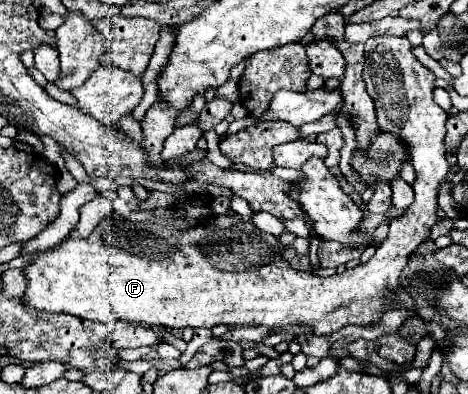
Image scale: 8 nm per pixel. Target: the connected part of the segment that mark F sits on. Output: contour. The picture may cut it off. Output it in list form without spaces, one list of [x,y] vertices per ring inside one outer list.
[[[370,37],[366,43],[364,43],[364,55],[366,55],[366,63],[364,63],[364,71],[362,71],[362,79],[366,83],[366,91],[368,95],[374,99],[374,107],[376,107],[376,119],[378,119],[378,125],[380,129],[384,131],[392,131],[396,135],[400,135],[404,139],[404,143],[410,147],[410,163],[414,165],[416,173],[418,173],[418,179],[414,181],[414,193],[416,193],[416,199],[414,203],[408,207],[408,215],[404,215],[404,219],[396,219],[390,223],[390,233],[388,233],[388,239],[384,243],[378,245],[374,257],[368,261],[368,263],[360,263],[356,265],[354,269],[346,269],[344,273],[336,273],[332,277],[318,277],[314,273],[308,273],[308,271],[298,271],[294,267],[290,267],[284,257],[282,257],[282,247],[278,243],[278,239],[274,235],[266,235],[262,231],[258,231],[250,221],[236,221],[232,217],[216,217],[212,221],[206,221],[206,223],[200,223],[196,227],[190,227],[190,229],[184,229],[184,231],[178,231],[178,229],[168,229],[168,227],[154,227],[154,229],[140,229],[136,223],[130,223],[122,217],[114,217],[114,215],[108,215],[86,239],[72,239],[72,237],[66,237],[56,249],[50,249],[50,251],[44,251],[40,255],[34,257],[34,261],[26,267],[22,267],[24,271],[24,277],[26,277],[26,291],[22,295],[22,303],[28,307],[28,311],[32,315],[40,315],[40,313],[66,313],[66,315],[74,315],[74,317],[80,317],[80,319],[88,319],[88,321],[98,321],[98,323],[110,323],[110,321],[130,321],[130,323],[142,323],[146,327],[166,327],[166,329],[174,329],[174,327],[214,327],[214,325],[228,325],[228,327],[258,327],[258,325],[288,325],[292,321],[300,321],[308,327],[314,329],[316,335],[330,335],[334,331],[338,331],[340,327],[344,325],[370,325],[374,321],[378,321],[382,317],[384,311],[388,311],[384,305],[388,303],[398,303],[394,309],[398,307],[408,307],[408,309],[416,309],[416,303],[412,299],[410,293],[406,291],[396,291],[396,283],[400,283],[400,275],[402,275],[402,267],[408,265],[408,257],[424,243],[430,239],[430,229],[436,225],[436,191],[442,183],[442,179],[448,175],[448,163],[446,163],[446,155],[444,155],[444,135],[446,135],[446,119],[448,119],[448,113],[442,111],[440,105],[434,103],[434,79],[436,75],[432,71],[428,71],[414,55],[412,55],[412,45],[406,37]]]

